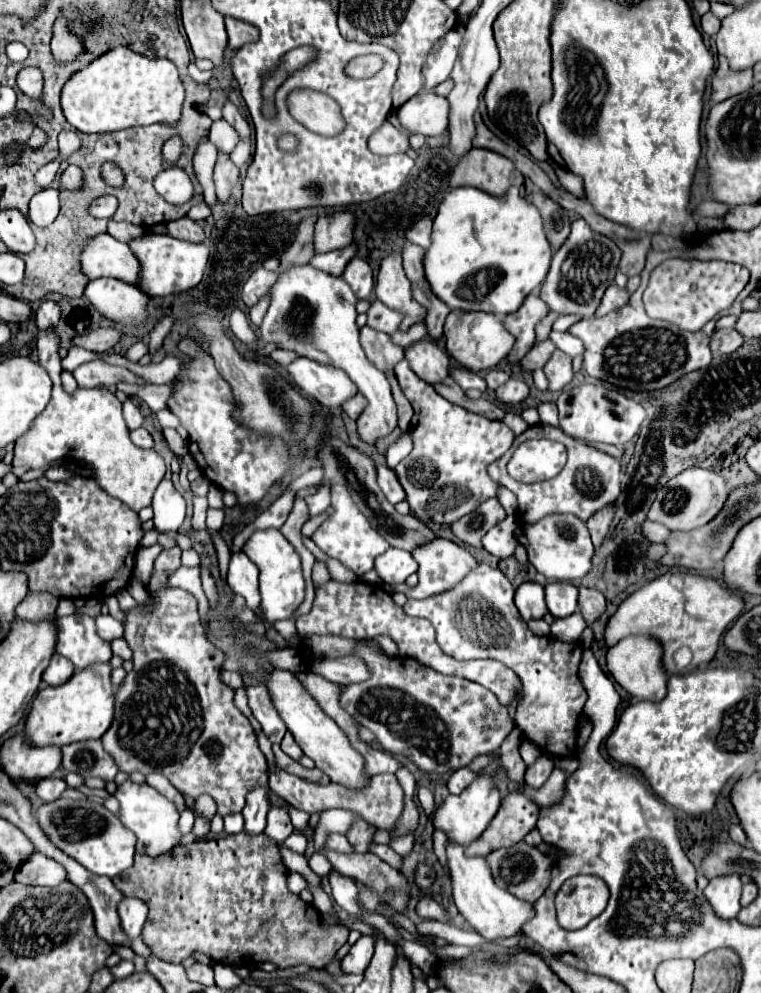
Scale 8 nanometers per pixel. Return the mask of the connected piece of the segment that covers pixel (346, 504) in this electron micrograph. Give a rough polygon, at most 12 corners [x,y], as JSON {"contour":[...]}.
{"contour":[[331,489],[333,513],[315,545],[355,575],[389,549],[351,501]]}

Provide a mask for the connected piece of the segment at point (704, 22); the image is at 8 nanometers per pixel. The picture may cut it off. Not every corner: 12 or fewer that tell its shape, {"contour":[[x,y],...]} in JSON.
{"contour":[[709,11],[701,17],[701,27],[707,35],[715,35],[721,19]]}

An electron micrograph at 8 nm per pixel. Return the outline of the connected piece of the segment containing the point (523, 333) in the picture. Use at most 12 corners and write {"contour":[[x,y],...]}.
{"contour":[[535,293],[505,317],[517,339],[507,357],[519,361],[535,343],[547,305]]}

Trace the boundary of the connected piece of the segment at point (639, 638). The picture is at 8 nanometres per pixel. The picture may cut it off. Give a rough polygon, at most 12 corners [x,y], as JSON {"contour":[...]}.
{"contour":[[629,635],[607,669],[639,701],[667,695],[663,645]]}

